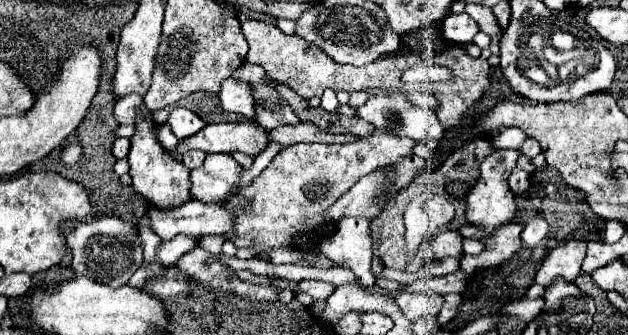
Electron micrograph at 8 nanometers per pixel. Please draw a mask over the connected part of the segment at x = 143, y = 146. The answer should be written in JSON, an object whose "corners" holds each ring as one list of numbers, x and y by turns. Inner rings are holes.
{"corners":[[139,119,135,121,135,135,131,137,131,149,127,155,127,161,131,165,131,179,133,179,133,189,149,199,155,207,159,209,175,209,181,203,187,203,191,199,191,181,189,181,189,169,173,159,165,147,157,139,159,135,159,123,149,121,149,119]]}

